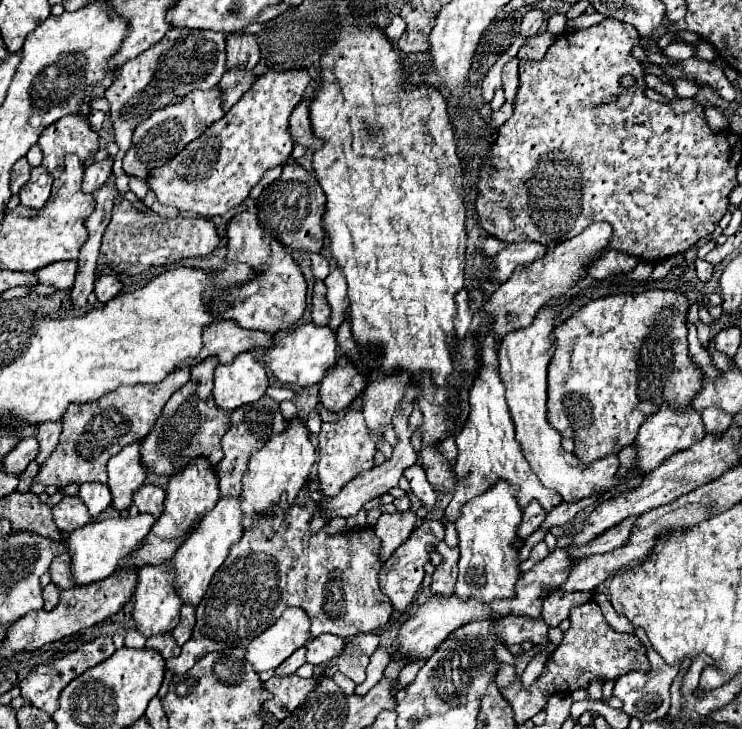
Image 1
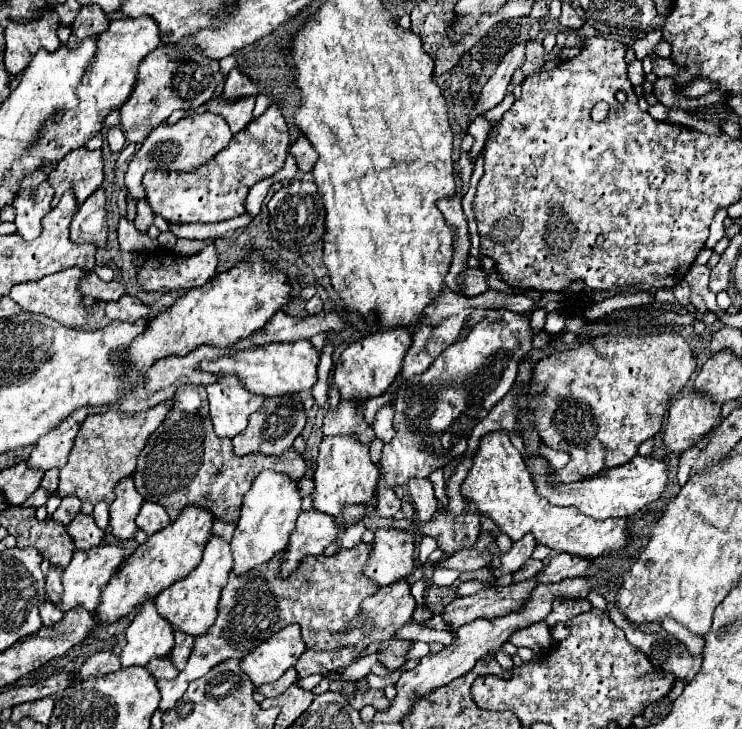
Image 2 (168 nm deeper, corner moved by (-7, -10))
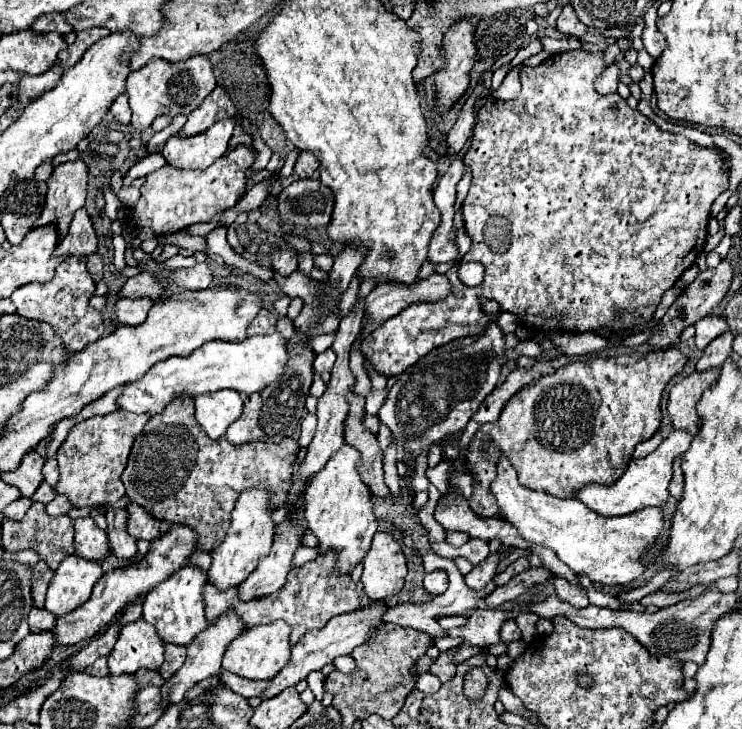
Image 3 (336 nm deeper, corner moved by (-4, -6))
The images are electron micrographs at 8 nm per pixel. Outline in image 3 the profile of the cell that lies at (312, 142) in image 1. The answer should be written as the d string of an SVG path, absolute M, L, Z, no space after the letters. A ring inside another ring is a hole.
M302 152L302 154L298 156L298 162L296 162L296 166L294 166L294 172L296 172L300 178L310 178L310 176L314 176L316 170L318 170L318 160L316 160L312 154Z

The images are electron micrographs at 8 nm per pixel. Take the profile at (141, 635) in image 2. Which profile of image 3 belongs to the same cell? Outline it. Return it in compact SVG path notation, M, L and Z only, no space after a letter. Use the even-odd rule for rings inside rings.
M142 618L136 622L130 622L122 628L114 650L108 654L108 668L110 668L110 674L114 674L114 676L134 674L140 668L158 670L162 662L164 662L164 642L158 638L156 628L150 626L148 622L144 622Z

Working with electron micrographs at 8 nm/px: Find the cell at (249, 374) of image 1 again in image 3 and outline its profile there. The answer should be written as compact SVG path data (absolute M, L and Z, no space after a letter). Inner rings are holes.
M218 390L194 398L194 418L212 440L226 434L226 428L242 414L242 408L242 396L232 390Z

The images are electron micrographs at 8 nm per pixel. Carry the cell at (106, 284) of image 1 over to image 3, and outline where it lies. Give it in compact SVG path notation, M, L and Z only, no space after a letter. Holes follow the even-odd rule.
M120 298L114 306L116 310L116 318L122 322L122 324L128 324L128 326L138 326L146 320L148 316L148 310L152 308L154 300L150 298L136 298L136 300L128 300L128 298Z

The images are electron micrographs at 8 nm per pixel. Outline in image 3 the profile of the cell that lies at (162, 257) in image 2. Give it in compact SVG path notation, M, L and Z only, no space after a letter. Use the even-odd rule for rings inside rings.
M196 264L194 268L180 268L172 274L174 282L186 290L206 290L212 282L212 270L208 264Z

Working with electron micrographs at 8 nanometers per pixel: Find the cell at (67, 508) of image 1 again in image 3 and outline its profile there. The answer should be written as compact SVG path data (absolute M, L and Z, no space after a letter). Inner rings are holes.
M92 518L74 520L74 530L74 544L78 556L82 556L84 560L102 562L110 554L106 532L100 530Z

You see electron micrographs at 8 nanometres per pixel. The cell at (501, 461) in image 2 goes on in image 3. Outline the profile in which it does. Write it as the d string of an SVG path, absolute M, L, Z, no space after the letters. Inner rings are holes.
M506 456L498 462L492 494L496 496L506 522L514 524L522 538L554 550L574 572L584 572L592 582L606 586L624 586L644 574L646 564L642 556L660 540L664 526L664 514L660 508L644 508L634 514L606 518L586 508L580 500L562 500L546 492L524 488Z

